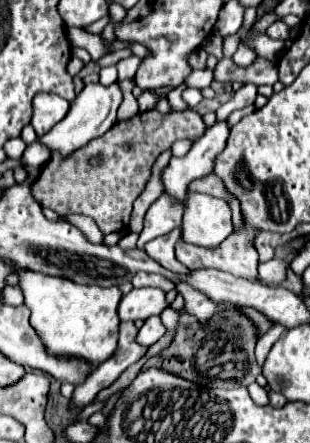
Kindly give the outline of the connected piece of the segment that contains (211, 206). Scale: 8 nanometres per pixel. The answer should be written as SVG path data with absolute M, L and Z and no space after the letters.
M188 193L182 221L182 241L200 247L216 247L228 239L230 233L230 205L224 199L202 193Z

